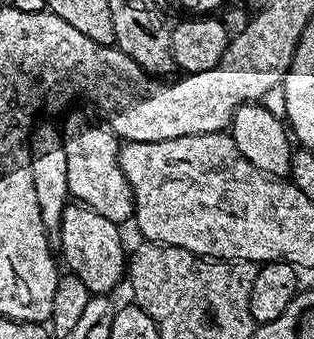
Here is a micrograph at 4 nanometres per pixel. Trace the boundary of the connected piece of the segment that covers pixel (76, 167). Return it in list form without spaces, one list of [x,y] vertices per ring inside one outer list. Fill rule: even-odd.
[[[71,114],[61,122],[71,198],[78,205],[93,208],[97,216],[105,216],[110,222],[130,223],[135,213],[135,201],[129,180],[125,180],[125,172],[121,172],[120,139],[106,124],[95,122],[90,122],[83,114]]]

